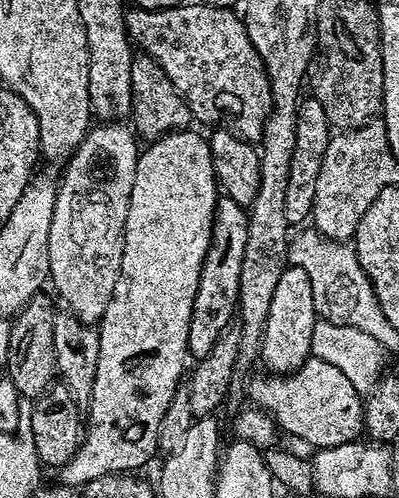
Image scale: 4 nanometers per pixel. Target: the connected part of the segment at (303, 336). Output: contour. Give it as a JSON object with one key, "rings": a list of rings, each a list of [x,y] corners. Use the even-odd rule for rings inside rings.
{"rings":[[[292,264],[285,267],[275,296],[271,300],[271,312],[267,312],[267,324],[261,341],[260,361],[265,362],[266,371],[273,374],[293,374],[311,356],[311,336],[319,319],[315,300],[311,292],[311,276],[303,268]]]}

